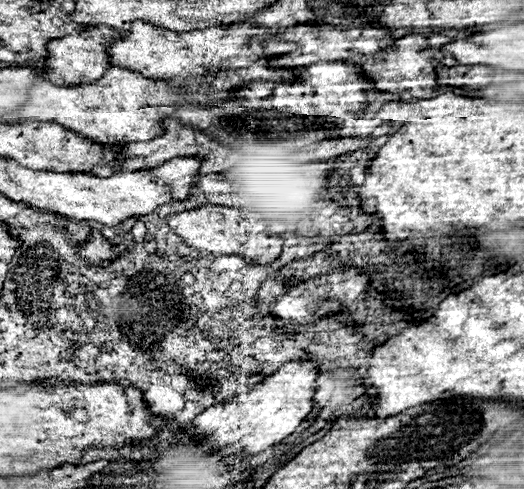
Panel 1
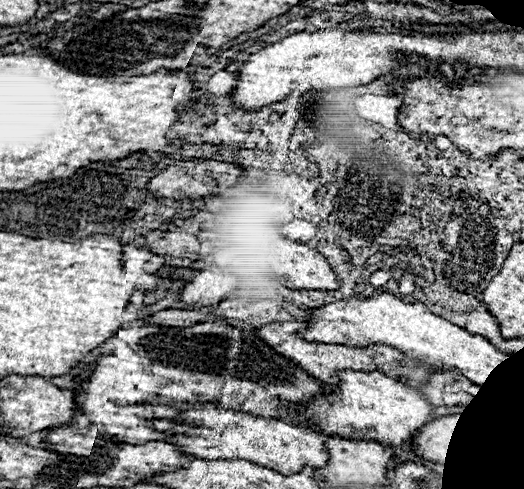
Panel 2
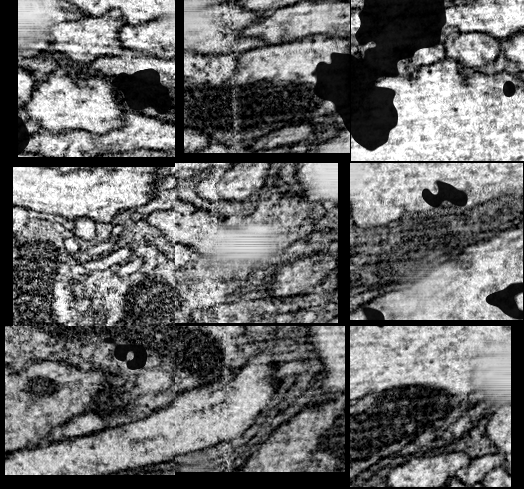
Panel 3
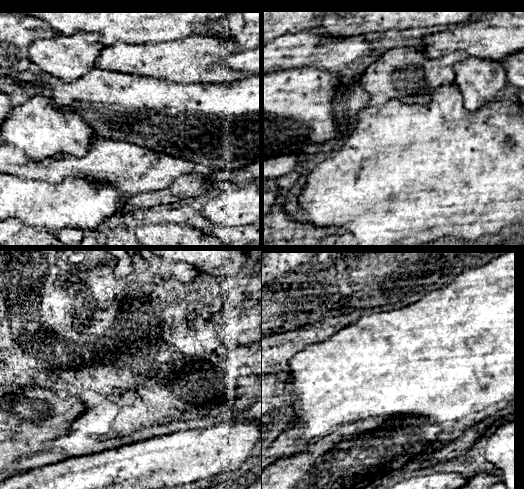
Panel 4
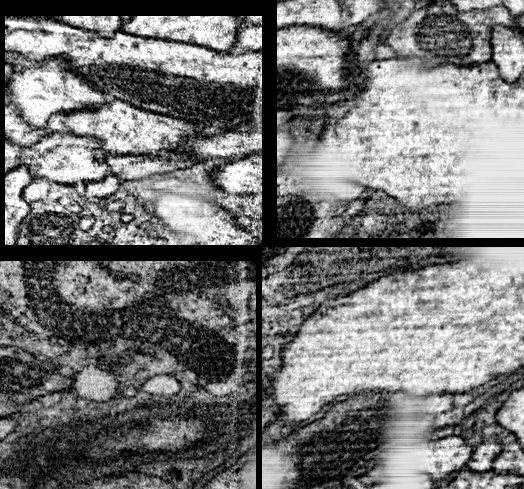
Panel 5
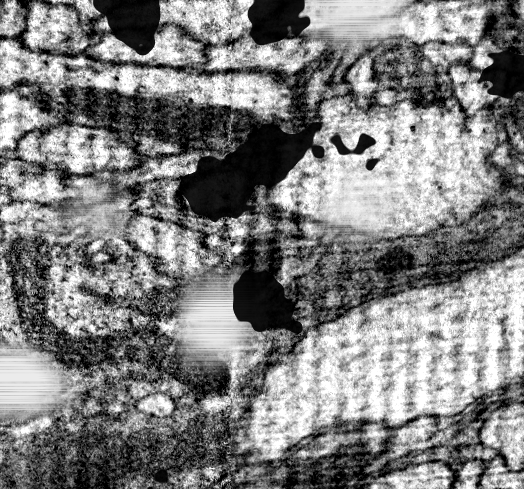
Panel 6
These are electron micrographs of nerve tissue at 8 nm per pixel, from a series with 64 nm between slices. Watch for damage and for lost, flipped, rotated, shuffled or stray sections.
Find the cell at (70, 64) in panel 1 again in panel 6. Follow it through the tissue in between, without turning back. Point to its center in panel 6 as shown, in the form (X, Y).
(55, 29)

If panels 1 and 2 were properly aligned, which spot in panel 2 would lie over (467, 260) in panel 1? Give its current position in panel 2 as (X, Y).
(38, 209)

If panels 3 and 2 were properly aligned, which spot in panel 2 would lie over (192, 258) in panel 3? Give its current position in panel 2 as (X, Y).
(290, 224)

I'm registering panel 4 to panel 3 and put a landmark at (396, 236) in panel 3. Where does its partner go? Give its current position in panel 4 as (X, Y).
(390, 260)

